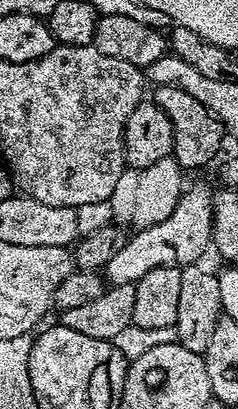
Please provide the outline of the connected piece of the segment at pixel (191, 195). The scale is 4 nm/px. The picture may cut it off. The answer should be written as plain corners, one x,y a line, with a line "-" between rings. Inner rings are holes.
204,185
185,188
181,192
178,205
166,220
157,225
139,228
122,247
121,252
108,261
104,270
105,278
111,286
136,283
150,270
162,267
185,267
197,264
211,246
213,192

